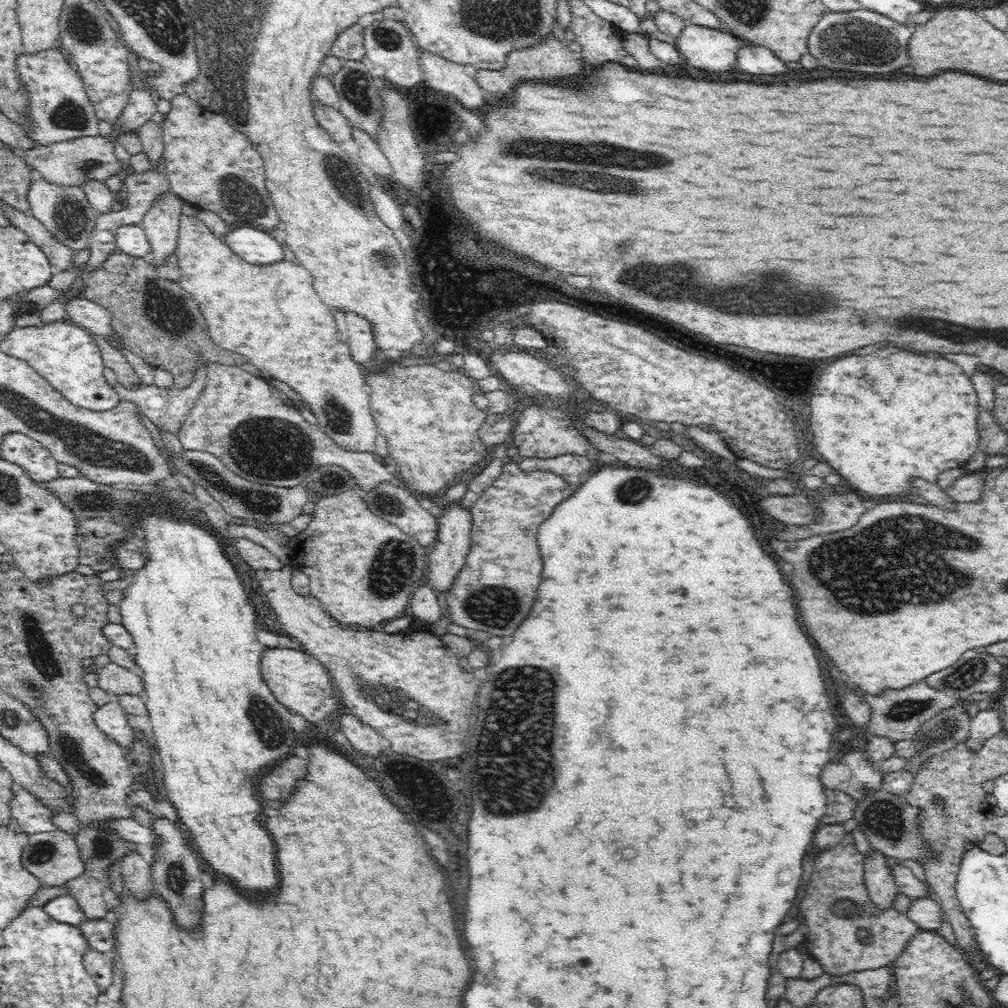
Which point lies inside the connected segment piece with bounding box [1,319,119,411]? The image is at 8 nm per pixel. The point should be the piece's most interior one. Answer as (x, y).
(67, 356)

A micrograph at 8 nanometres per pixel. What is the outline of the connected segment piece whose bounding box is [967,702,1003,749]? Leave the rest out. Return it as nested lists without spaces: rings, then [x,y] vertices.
[[[990,702],[990,708],[979,711],[974,718],[970,718],[968,747],[980,749],[985,739],[990,739],[992,734],[1003,730],[1001,712],[996,702]]]

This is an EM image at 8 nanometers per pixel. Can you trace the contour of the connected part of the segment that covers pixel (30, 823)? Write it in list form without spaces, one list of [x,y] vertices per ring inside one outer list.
[[[13,783],[10,809],[12,818],[18,820],[24,833],[48,832],[56,830],[54,824],[55,814],[49,806],[46,806],[31,790],[21,784]]]

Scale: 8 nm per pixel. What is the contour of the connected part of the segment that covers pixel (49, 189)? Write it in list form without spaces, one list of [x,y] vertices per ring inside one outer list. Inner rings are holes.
[[[35,176],[27,193],[27,202],[28,212],[34,215],[61,245],[68,247],[72,252],[84,250],[89,246],[90,232],[94,228],[96,214],[88,203],[83,188],[53,185]]]

